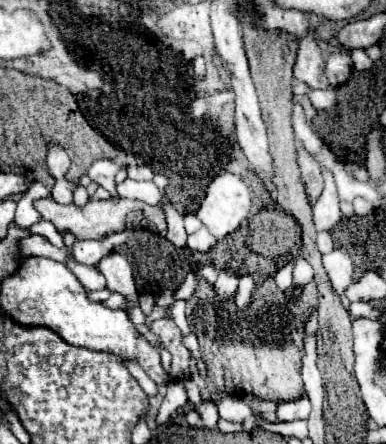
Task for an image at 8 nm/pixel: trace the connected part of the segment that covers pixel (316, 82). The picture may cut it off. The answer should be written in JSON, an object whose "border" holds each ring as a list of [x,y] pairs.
{"border":[[[310,29],[302,39],[300,39],[300,47],[298,47],[298,57],[294,63],[294,77],[298,81],[308,83],[314,89],[326,89],[328,87],[328,79],[326,79],[326,71],[324,71],[324,55],[318,47],[318,37],[316,31]]]}

